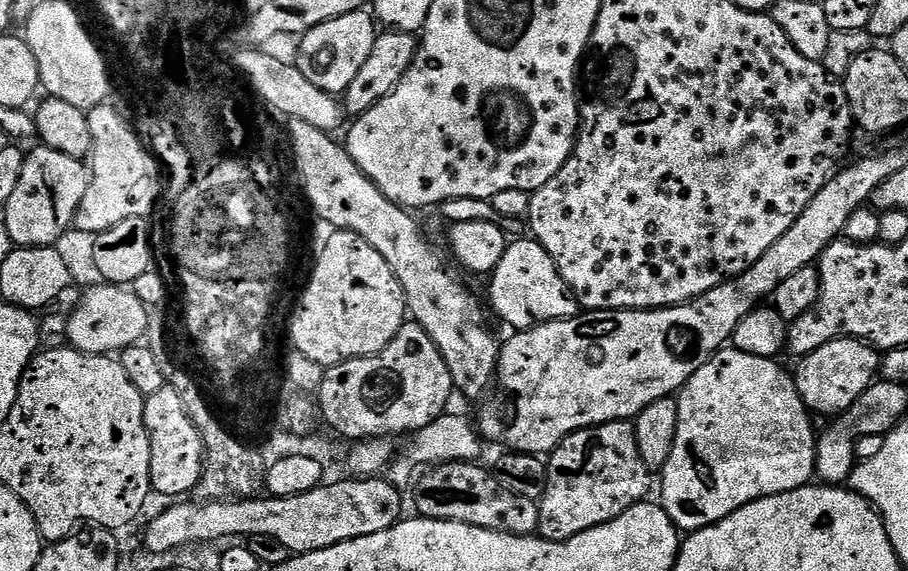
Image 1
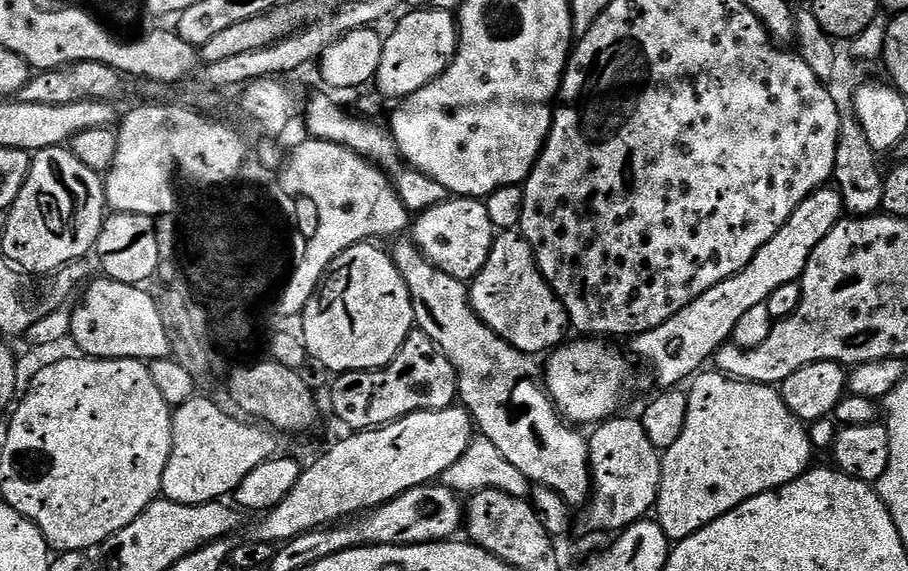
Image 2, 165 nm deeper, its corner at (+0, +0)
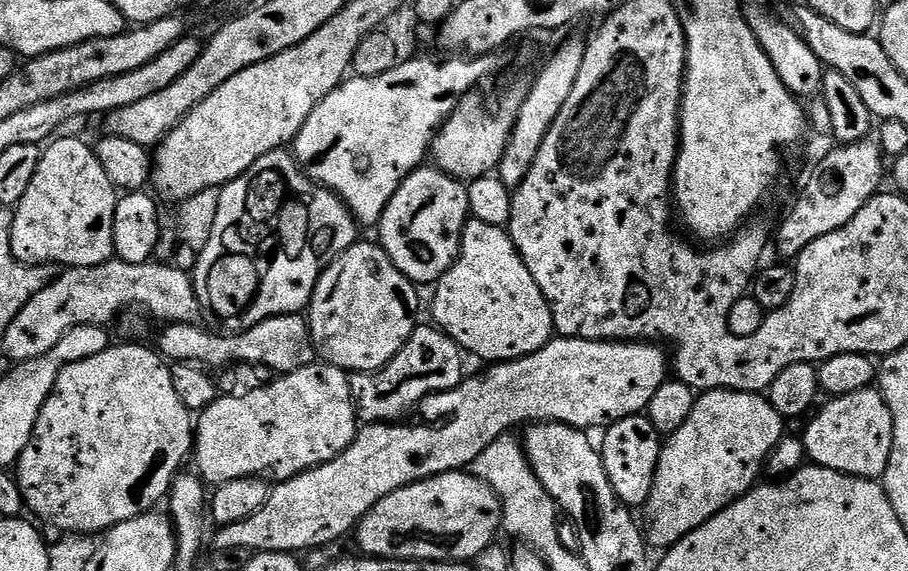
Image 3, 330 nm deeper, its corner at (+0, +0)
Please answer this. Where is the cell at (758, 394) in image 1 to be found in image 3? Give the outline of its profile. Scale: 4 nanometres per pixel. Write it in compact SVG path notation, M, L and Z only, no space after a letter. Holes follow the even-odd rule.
M727 390L697 395L688 421L674 433L675 438L669 439L669 444L667 441L661 447L652 493L646 497L647 543L653 549L667 550L733 500L740 499L761 479L760 467L775 450L784 425L763 395Z

